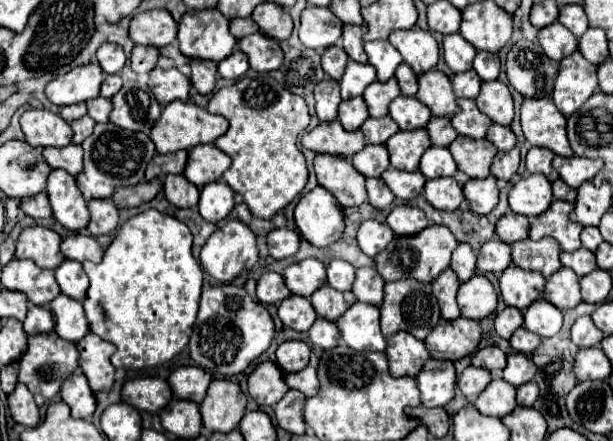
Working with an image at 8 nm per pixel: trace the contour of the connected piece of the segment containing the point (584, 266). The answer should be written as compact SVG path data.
M580 247L572 253L560 253L560 261L564 267L570 267L576 271L578 277L584 277L588 273L592 273L596 269L596 259L594 259L594 253Z

